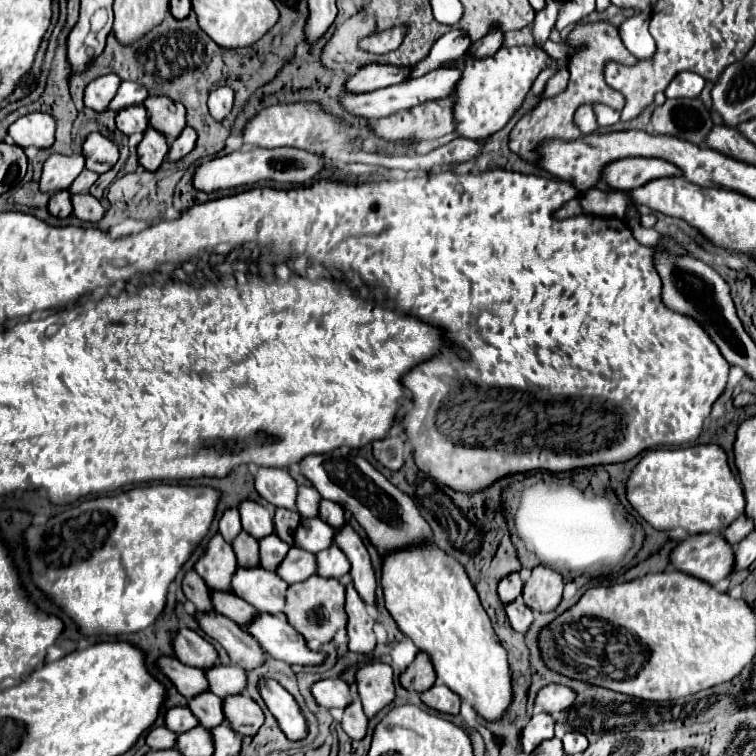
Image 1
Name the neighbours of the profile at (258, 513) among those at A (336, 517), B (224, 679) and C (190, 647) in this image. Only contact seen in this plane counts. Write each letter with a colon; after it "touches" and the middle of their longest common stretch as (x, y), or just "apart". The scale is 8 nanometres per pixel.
A: apart
B: apart
C: apart

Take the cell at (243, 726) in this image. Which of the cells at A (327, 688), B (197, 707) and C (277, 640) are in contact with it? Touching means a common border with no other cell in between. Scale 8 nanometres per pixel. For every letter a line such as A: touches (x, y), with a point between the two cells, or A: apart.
A: apart
B: touches (221, 708)
C: apart

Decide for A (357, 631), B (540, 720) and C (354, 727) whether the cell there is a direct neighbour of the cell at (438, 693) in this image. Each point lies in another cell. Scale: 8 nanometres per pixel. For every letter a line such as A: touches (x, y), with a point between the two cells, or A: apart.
A: apart
B: apart
C: apart

